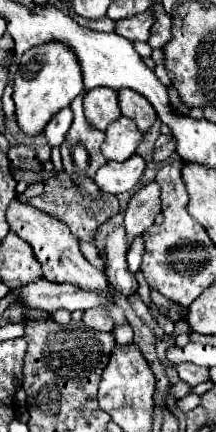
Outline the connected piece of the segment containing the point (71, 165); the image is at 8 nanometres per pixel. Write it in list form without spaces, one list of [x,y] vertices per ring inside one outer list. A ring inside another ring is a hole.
[[[82,95],[74,99],[70,109],[74,111],[74,121],[70,131],[66,133],[64,143],[60,145],[64,171],[70,175],[82,195],[96,197],[102,191],[98,185],[94,185],[92,177],[106,163],[106,159],[100,155],[104,133],[90,129],[90,125],[86,123],[82,111]]]

